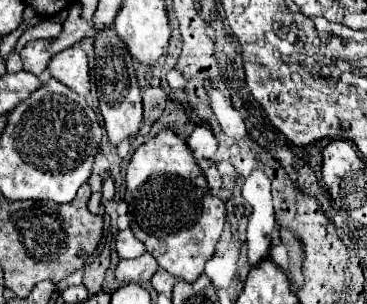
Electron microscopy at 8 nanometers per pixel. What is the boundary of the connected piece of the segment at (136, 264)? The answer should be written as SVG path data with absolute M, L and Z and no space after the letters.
M150 253L136 259L120 259L116 267L116 279L120 283L146 283L158 271L158 263Z

